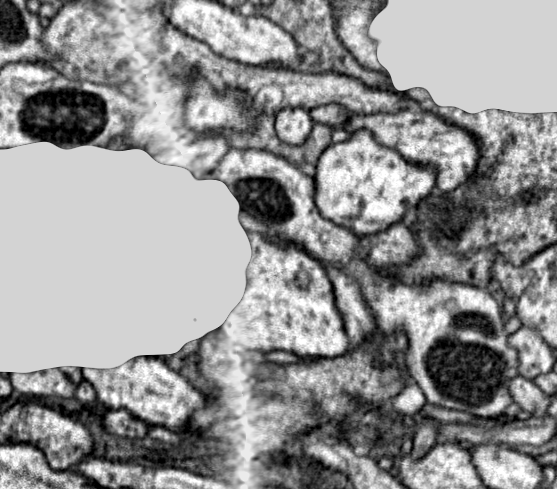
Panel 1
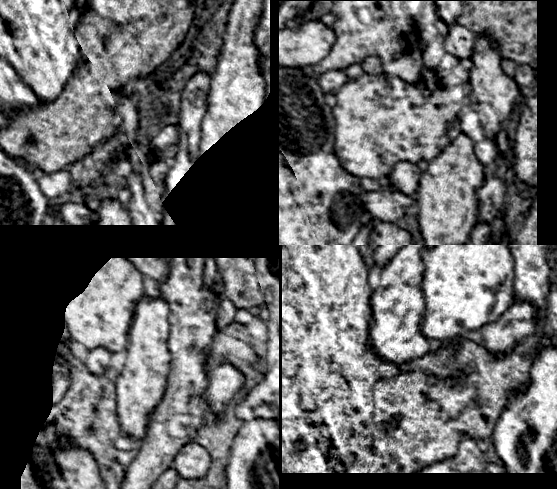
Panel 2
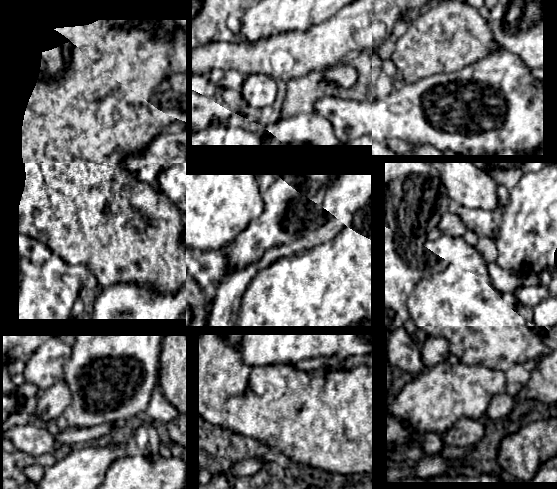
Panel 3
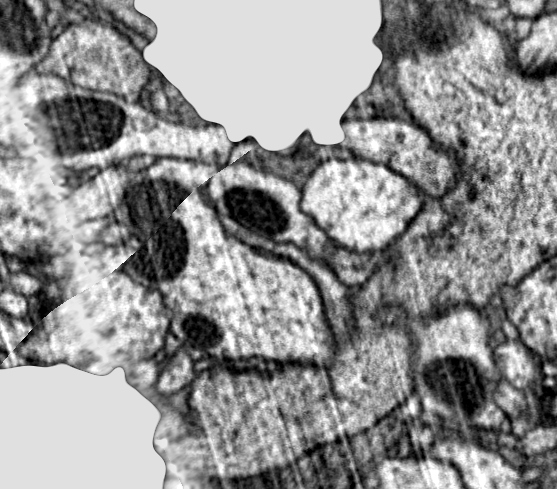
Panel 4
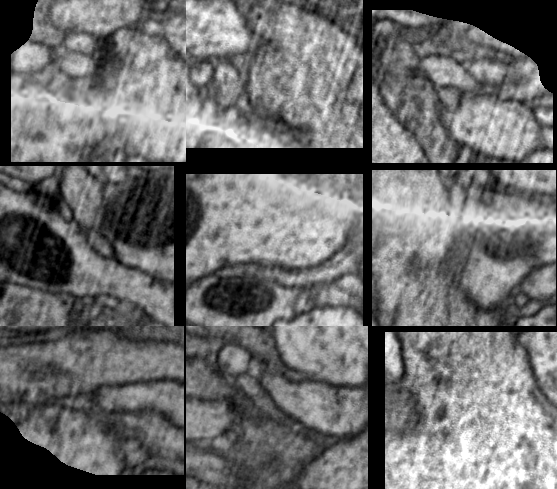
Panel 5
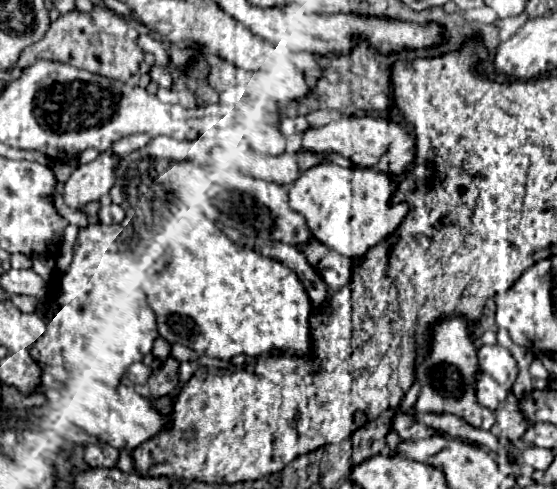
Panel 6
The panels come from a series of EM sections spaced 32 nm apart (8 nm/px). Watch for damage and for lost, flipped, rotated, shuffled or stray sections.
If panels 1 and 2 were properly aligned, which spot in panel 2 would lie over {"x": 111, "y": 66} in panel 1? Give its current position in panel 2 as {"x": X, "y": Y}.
{"x": 251, "y": 285}

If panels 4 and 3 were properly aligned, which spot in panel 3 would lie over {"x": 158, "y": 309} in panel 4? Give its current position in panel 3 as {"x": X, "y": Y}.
{"x": 420, "y": 298}

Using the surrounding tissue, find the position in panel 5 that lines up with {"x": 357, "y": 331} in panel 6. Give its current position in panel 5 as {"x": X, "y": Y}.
{"x": 403, "y": 239}

